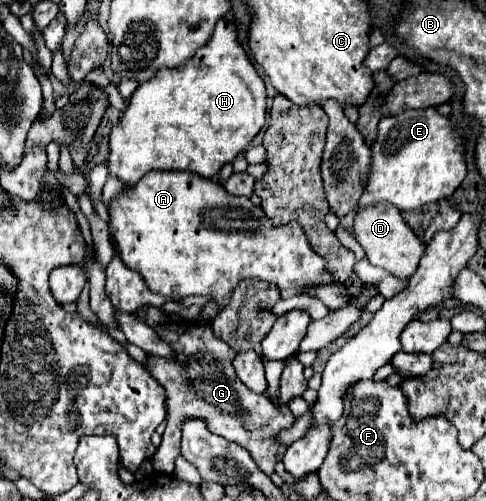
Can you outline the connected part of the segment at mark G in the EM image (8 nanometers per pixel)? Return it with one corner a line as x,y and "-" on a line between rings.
167,319
157,327
157,333
171,345
175,355
169,359
147,355
145,363
145,369
151,373
151,377
167,391
167,429
163,433
163,443
153,457
155,471
173,475
173,463
181,453
181,423
187,419
201,419
207,423
211,433
245,447
257,467
271,477
275,473
275,463
285,453
285,447
275,443
275,433
289,427
295,419
289,407
277,407
265,395
249,391
237,379
231,365
237,351
213,335
211,323

